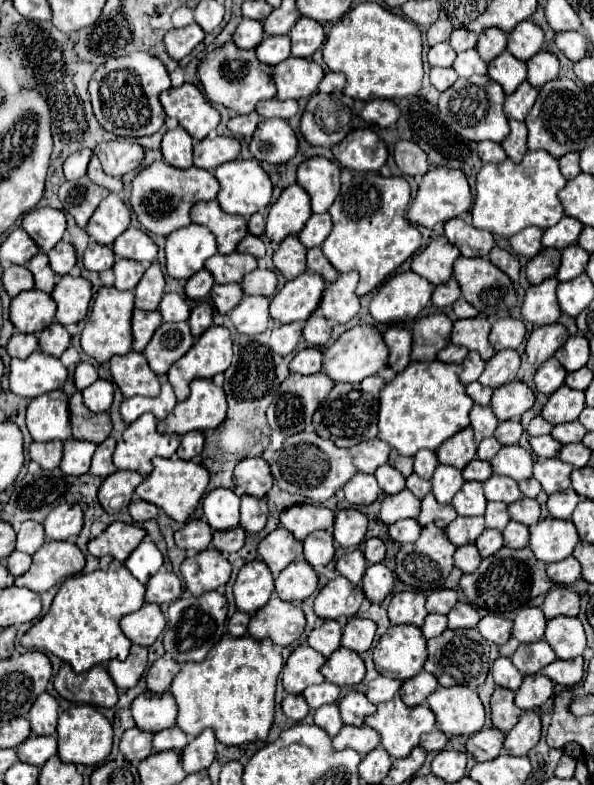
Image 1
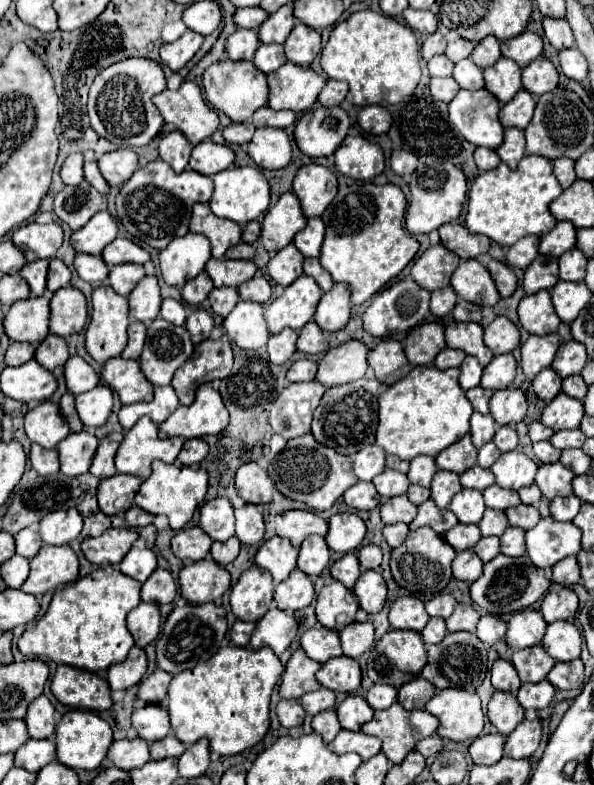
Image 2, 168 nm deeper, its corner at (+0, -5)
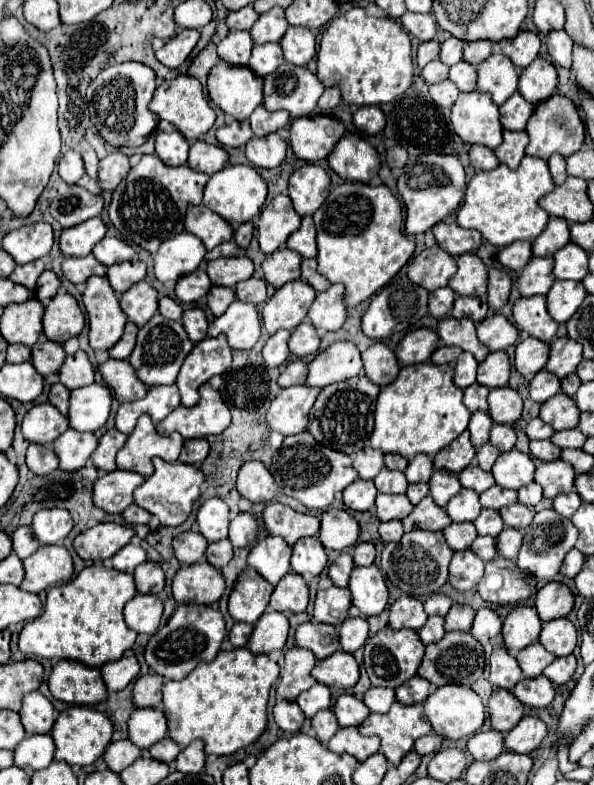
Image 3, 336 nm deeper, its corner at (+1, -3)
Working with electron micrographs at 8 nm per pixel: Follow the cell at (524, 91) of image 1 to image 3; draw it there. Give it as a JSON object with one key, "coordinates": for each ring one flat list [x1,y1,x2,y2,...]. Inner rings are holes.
{"coordinates":[[515,91,515,95,509,97,509,101,499,107,499,113,501,113,501,125,505,129,523,131,533,113,533,105,529,101,525,101,525,97,521,97,521,93]]}

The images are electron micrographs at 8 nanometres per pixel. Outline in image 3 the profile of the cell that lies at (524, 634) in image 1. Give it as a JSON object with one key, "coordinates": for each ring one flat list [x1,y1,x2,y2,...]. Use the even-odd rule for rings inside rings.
{"coordinates":[[513,607,513,611,503,621,503,641,509,651,521,651,523,647,535,643,541,633,541,619,533,607]]}

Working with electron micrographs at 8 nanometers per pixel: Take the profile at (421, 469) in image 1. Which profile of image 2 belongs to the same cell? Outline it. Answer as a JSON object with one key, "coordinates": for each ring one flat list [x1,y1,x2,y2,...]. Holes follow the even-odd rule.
{"coordinates":[[418,455,418,457,414,457,412,463,410,463,408,479,410,479,410,483,418,483,418,485,422,485,422,487,428,487,436,471,438,471,438,467,436,467,436,461,434,461,432,457]]}

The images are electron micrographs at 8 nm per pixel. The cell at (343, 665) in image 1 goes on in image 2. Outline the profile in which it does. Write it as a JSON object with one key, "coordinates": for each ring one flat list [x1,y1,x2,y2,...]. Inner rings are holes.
{"coordinates":[[346,655,328,659,320,671,316,673,316,679,322,687,328,687,336,693,356,693,360,687,360,665,356,659,350,659]]}

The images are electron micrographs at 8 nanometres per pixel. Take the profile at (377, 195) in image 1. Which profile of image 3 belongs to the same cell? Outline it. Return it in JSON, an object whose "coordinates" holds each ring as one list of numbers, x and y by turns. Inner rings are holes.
{"coordinates":[[345,181,329,193,313,219,319,247,317,269,331,283,345,285,345,303,349,307,359,305,387,285,415,251,415,241,403,233,401,203,387,185,371,187]]}

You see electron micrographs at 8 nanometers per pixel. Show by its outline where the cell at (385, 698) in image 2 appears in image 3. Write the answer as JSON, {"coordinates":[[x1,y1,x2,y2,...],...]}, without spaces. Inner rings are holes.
{"coordinates":[[371,687,365,697,363,697,365,705,373,711,373,713,387,713,391,703,395,701,395,689,379,689,379,687]]}

